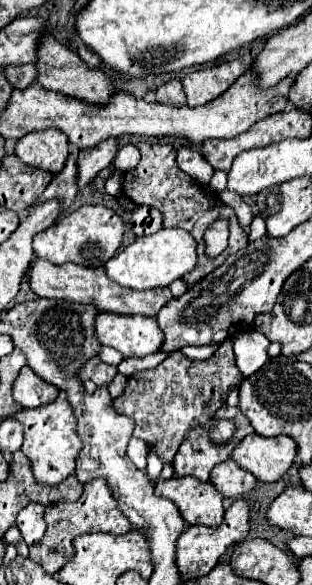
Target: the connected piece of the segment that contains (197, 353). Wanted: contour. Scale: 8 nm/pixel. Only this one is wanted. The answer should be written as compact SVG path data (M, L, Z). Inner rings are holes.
M220 343L217 345L207 345L207 346L184 346L180 351L186 355L188 358L194 360L205 360L211 357L215 350L220 346Z

